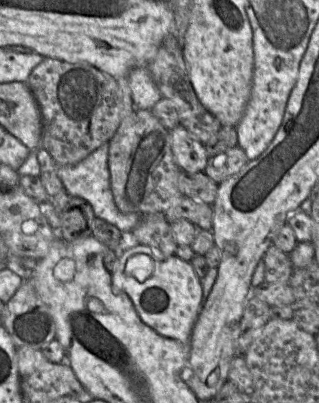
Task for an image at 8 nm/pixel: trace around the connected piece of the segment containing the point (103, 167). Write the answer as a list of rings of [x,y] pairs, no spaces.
[[[104,143],[79,163],[70,166],[58,166],[57,174],[69,196],[86,200],[92,206],[96,217],[113,224],[121,232],[131,232],[141,220],[141,215],[122,213],[117,208],[110,186],[108,154],[108,143]]]

